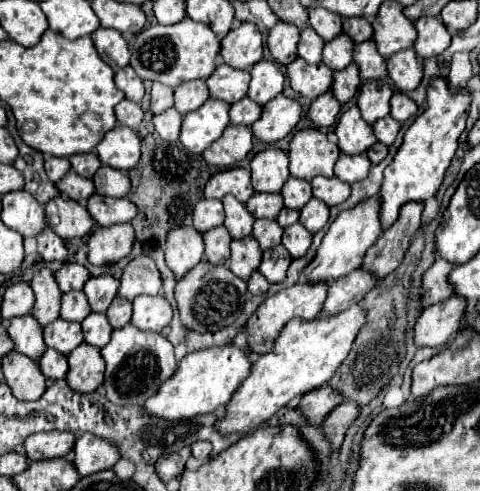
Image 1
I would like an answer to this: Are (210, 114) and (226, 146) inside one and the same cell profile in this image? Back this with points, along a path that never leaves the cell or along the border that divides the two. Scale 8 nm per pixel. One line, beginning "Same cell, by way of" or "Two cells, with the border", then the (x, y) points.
Two cells, with the border (202, 155), (202, 152), (208, 146), (211, 146), (216, 140), (220, 139), (220, 136), (223, 136), (224, 130), (230, 123)

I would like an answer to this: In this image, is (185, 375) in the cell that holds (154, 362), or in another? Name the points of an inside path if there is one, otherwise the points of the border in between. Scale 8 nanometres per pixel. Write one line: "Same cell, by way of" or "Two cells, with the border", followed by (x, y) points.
Two cells, with the border (145, 401), (149, 397), (154, 396), (160, 389), (160, 386), (165, 381), (168, 381), (169, 377), (173, 376), (173, 373), (176, 373), (179, 361)

